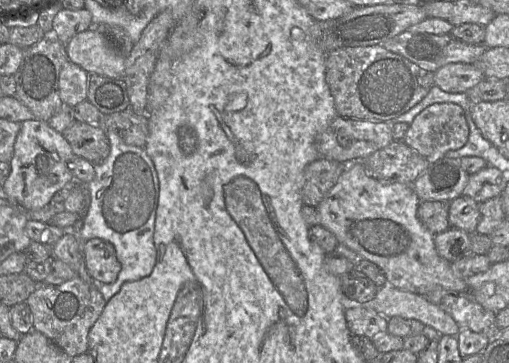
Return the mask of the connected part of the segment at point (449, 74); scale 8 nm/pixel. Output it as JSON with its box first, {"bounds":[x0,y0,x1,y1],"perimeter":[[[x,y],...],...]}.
{"bounds":[434,63,485,93],"perimeter":[[[450,63],[434,73],[434,85],[448,93],[467,93],[485,79],[475,64]]]}

